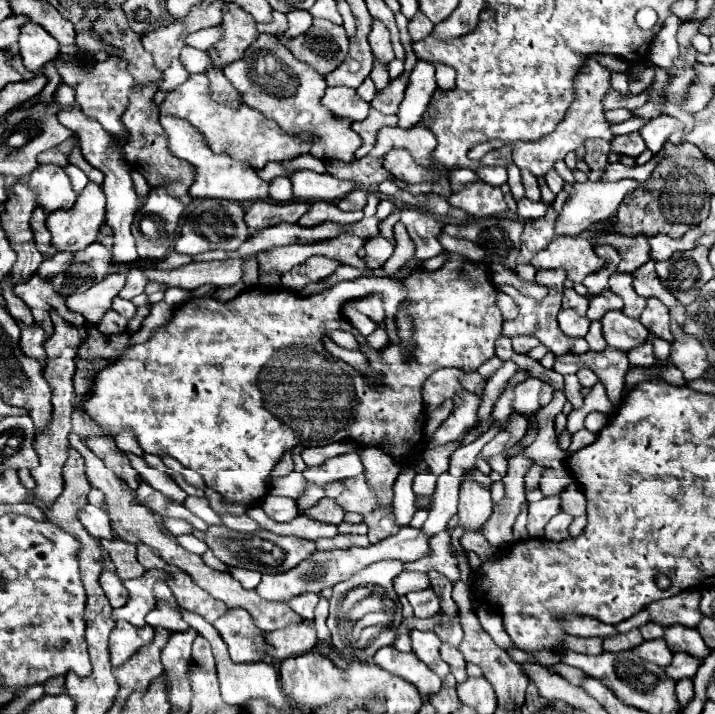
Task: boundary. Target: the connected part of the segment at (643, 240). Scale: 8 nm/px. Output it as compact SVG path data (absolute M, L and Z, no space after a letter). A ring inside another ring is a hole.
M604 232L596 244L610 244L616 248L616 252L620 254L620 264L618 264L618 272L634 272L636 268L640 268L642 264L646 264L650 260L650 246L648 246L648 238L642 234L636 236L620 236L616 232Z

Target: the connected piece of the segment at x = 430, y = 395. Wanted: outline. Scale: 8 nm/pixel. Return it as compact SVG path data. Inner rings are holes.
M442 368L436 370L428 382L424 384L424 404L426 410L434 410L436 406L442 404L444 398L452 398L454 392L458 392L462 386L458 382L458 376L462 376L464 370L454 370L454 368Z

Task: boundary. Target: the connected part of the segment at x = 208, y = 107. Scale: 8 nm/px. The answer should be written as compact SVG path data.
M190 76L182 86L168 92L166 100L160 106L160 114L176 116L188 120L192 126L200 128L204 132L210 148L214 152L226 152L234 160L244 160L252 168L262 168L268 162L284 162L294 160L302 154L308 154L310 144L304 138L292 138L286 132L282 132L276 122L262 122L262 114L244 106L238 110L224 108L220 104L214 104L208 90L208 78L206 76Z

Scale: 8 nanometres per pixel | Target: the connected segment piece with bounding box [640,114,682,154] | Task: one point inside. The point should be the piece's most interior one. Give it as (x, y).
(655, 133)

